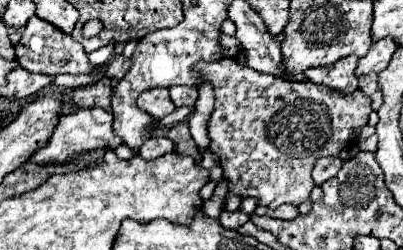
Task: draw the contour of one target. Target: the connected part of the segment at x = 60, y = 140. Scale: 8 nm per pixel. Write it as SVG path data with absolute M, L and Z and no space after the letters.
M92 108L92 110L78 110L74 114L68 114L68 116L62 116L48 146L46 148L40 148L34 156L32 156L32 162L36 164L42 164L42 162L70 162L70 160L76 160L80 158L82 154L88 154L90 150L100 150L100 148L118 148L120 144L124 144L116 134L114 134L114 116L112 112L106 112L102 108Z

